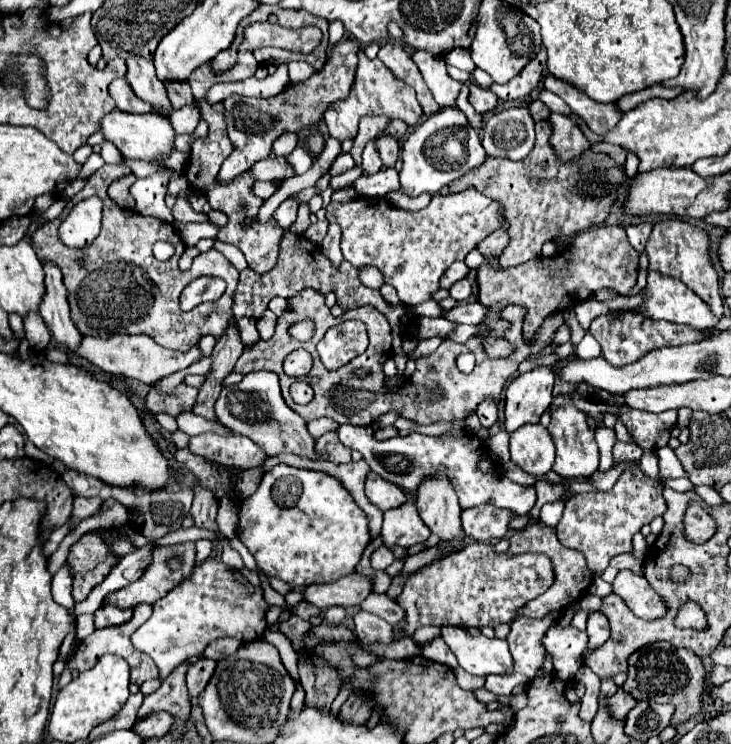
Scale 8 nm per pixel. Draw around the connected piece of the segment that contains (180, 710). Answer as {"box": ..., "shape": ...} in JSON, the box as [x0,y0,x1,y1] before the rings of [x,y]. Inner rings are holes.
{"box":[138,656,198,720],"shape":[[[192,656],[186,662],[178,664],[178,668],[170,672],[170,678],[166,678],[154,694],[144,698],[144,704],[138,710],[138,718],[144,718],[144,714],[150,714],[150,710],[166,710],[174,718],[186,720],[190,716],[190,700],[186,694],[186,670],[196,660],[198,656]]]}

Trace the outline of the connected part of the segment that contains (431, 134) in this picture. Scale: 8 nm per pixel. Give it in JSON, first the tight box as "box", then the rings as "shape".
{"box":[400,108,486,196],"shape":[[[442,108],[438,114],[422,122],[402,144],[402,170],[400,190],[408,196],[420,196],[424,192],[436,194],[442,186],[458,180],[468,170],[478,168],[486,160],[486,150],[480,144],[478,134],[468,124],[466,116],[458,108]]]}

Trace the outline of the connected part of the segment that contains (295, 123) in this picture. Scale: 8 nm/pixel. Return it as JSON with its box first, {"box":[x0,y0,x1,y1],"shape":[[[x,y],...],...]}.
{"box":[218,40,360,184],"shape":[[[354,40],[340,42],[332,48],[332,56],[328,58],[326,66],[318,70],[314,76],[310,76],[304,82],[288,84],[280,94],[272,98],[248,98],[240,94],[228,96],[222,104],[226,108],[226,124],[228,124],[228,136],[236,144],[234,154],[222,164],[218,174],[218,184],[232,182],[238,174],[246,172],[254,162],[268,158],[272,142],[282,132],[298,132],[306,126],[316,126],[322,120],[322,114],[330,102],[342,100],[352,86],[354,70],[358,64],[358,52],[360,44]]]}

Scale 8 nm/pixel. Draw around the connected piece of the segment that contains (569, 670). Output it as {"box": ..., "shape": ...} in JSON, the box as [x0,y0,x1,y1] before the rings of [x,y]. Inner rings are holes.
{"box":[542,626,588,678],"shape":[[[554,626],[546,632],[542,644],[546,652],[554,656],[554,670],[558,678],[574,678],[576,670],[582,666],[582,652],[588,646],[588,634],[572,626]]]}

